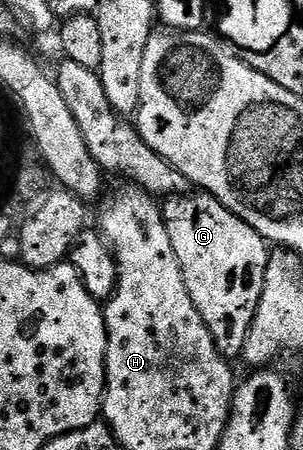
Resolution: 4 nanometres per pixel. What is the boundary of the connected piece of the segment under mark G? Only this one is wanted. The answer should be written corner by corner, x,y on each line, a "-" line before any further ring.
194,196
169,198
162,205
162,218
168,227
168,236
172,238
176,259
180,259
184,287
188,287
188,295
192,295
192,303
196,303
196,311
200,311
200,319
204,319
223,357
238,359
244,351
250,324
256,315
260,295
264,291
264,275
268,271
271,250
268,248
267,241
251,225
244,223
244,219
240,219
232,211
228,211
228,207
224,207
215,197

